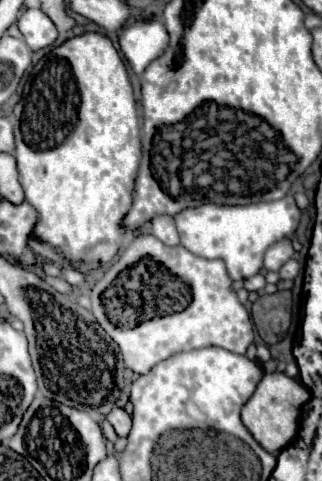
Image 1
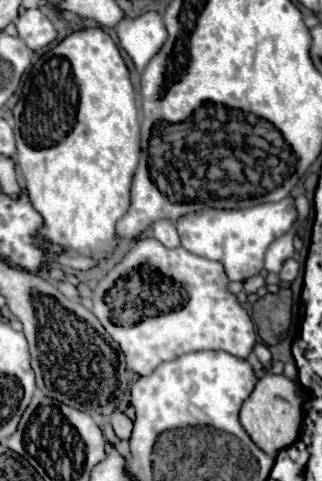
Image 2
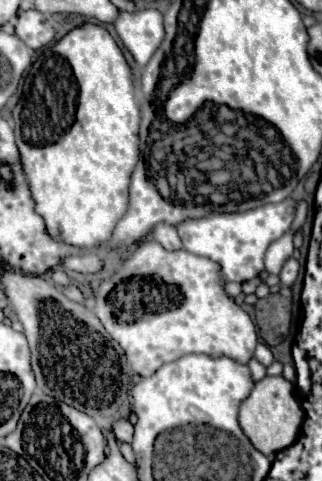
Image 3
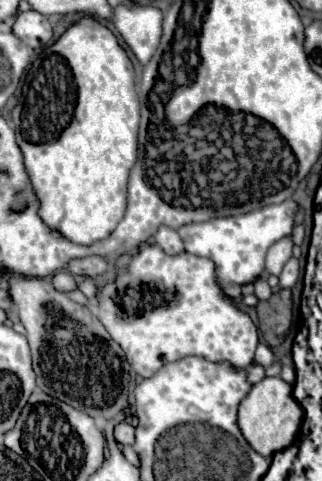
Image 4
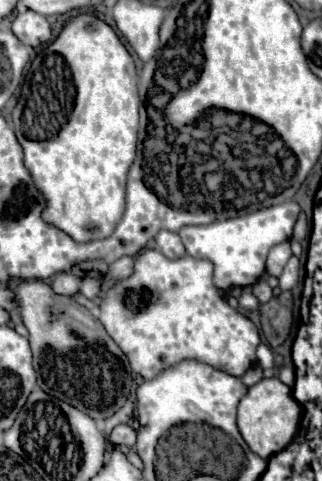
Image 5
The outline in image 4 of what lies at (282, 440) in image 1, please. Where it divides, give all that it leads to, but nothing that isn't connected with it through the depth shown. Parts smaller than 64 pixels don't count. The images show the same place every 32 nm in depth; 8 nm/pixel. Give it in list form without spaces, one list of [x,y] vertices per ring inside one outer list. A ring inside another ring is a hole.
[[[266,376],[258,384],[254,384],[250,394],[240,402],[238,426],[244,434],[244,438],[250,442],[250,446],[256,452],[260,452],[262,456],[270,458],[272,454],[288,448],[294,442],[302,416],[304,416],[304,410],[300,408],[298,400],[294,398],[292,386],[288,382],[284,382],[280,376],[276,376],[276,378]]]

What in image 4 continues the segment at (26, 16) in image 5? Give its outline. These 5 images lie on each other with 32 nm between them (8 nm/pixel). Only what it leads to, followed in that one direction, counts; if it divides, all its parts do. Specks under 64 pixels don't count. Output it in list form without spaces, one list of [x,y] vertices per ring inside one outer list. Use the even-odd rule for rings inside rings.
[[[26,10],[16,14],[14,34],[30,48],[40,48],[52,40],[52,26],[48,18],[36,10]]]

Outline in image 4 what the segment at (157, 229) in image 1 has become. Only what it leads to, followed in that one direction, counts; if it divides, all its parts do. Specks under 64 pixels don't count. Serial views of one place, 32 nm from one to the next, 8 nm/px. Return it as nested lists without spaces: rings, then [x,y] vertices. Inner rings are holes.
[[[160,226],[156,230],[154,242],[160,244],[160,248],[164,248],[164,252],[182,252],[184,250],[184,244],[182,244],[178,232],[168,228],[168,226]]]

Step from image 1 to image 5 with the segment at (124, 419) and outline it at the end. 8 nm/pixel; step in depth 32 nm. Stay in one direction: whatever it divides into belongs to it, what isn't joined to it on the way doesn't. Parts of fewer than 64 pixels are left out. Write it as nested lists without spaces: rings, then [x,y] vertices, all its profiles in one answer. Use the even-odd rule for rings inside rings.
[[[118,424],[110,434],[110,442],[116,446],[134,446],[134,442],[136,442],[134,434],[136,432],[128,424]]]

